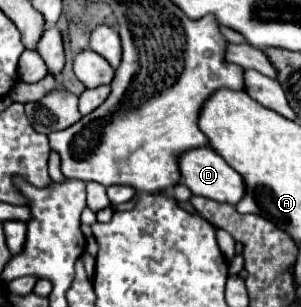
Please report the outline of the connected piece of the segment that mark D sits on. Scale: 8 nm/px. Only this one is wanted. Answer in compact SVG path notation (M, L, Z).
M207 146L193 148L193 150L179 154L177 164L179 164L181 182L193 192L193 196L203 196L203 198L209 198L215 202L225 202L225 204L237 204L245 194L243 178L219 154L215 154Z

